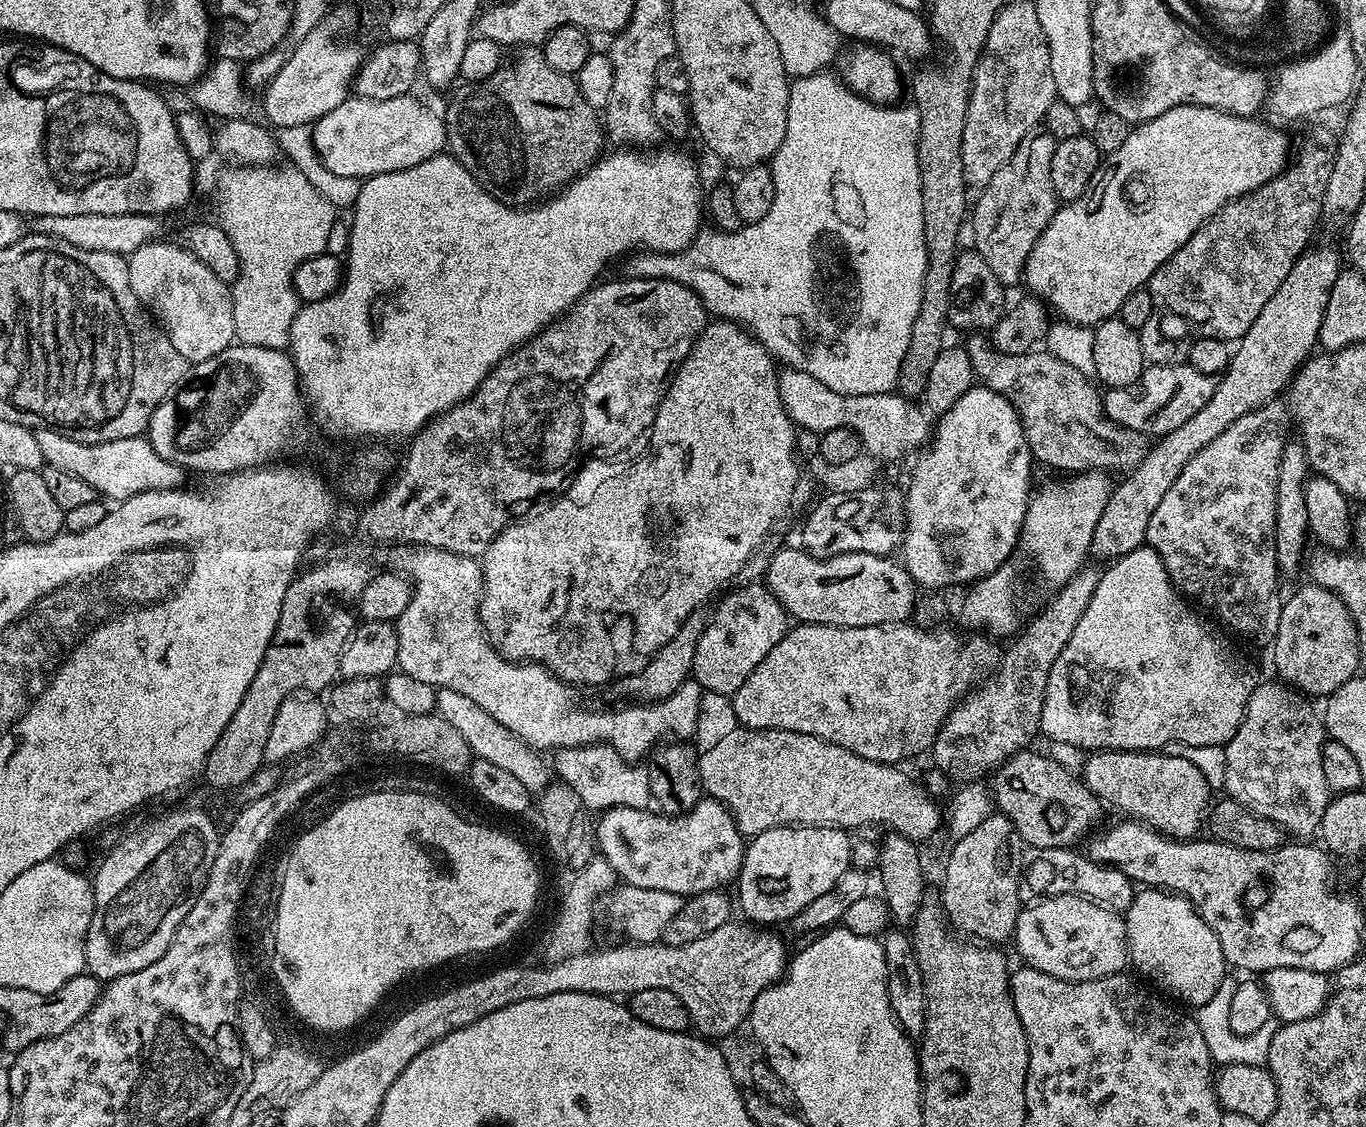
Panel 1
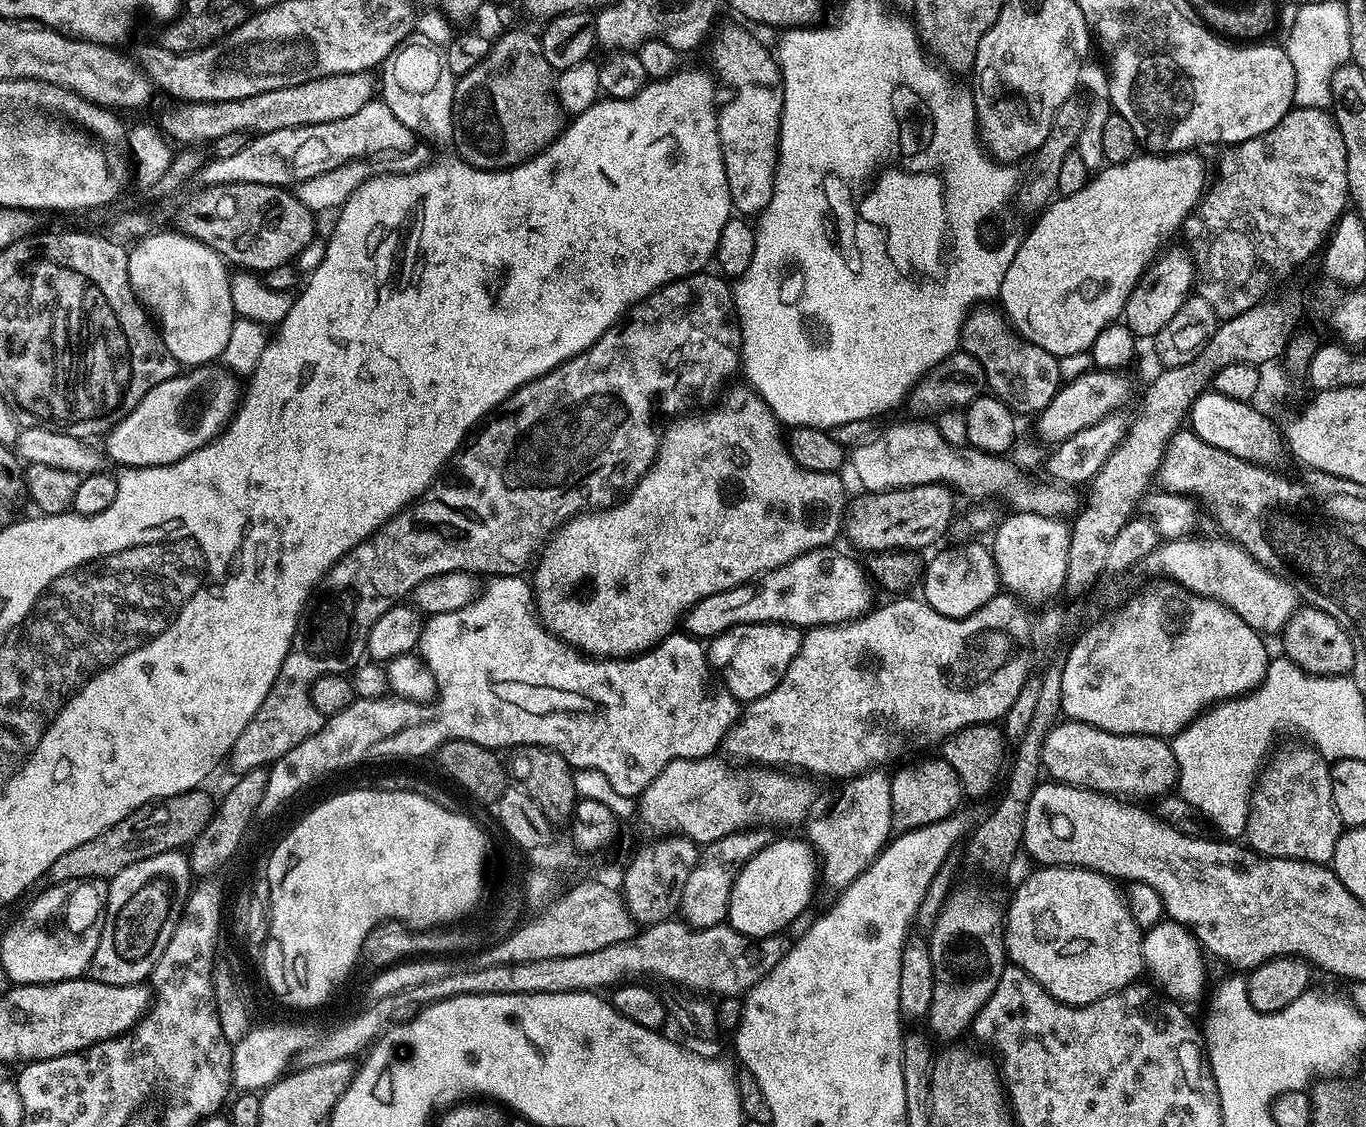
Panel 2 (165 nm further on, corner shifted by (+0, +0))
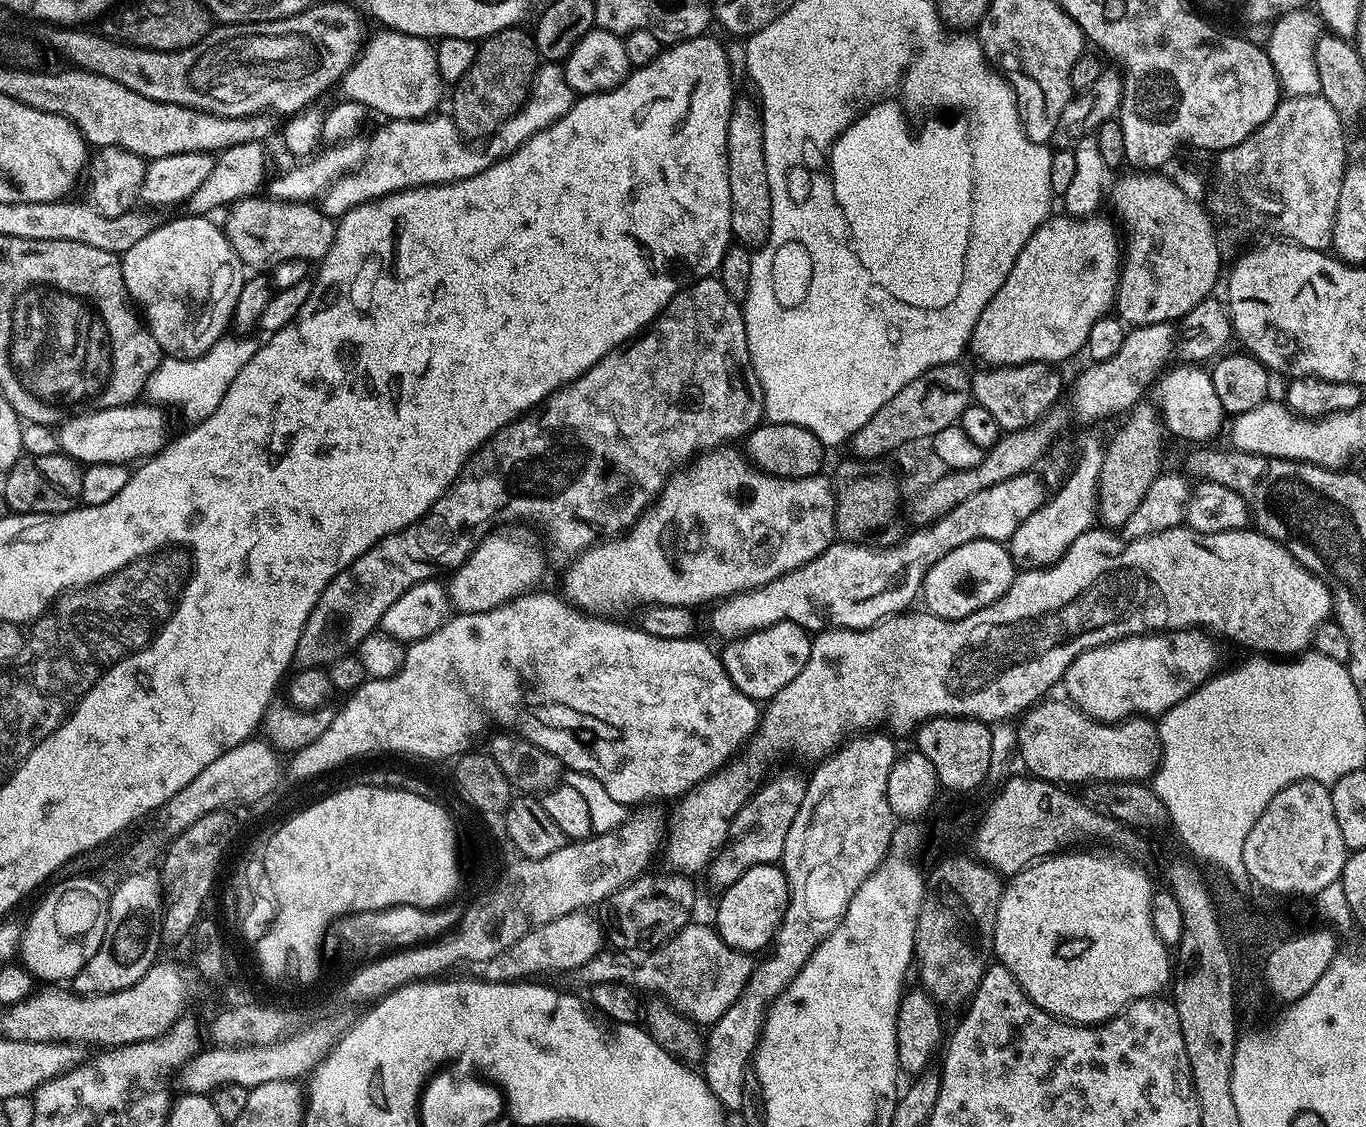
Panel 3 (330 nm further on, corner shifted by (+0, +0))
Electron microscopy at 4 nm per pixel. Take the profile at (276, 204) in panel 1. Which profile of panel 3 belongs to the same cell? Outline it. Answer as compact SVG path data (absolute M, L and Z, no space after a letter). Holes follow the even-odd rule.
M228 334L217 340L200 357L180 359L168 356L161 359L154 374L150 374L148 379L147 399L156 406L169 404L170 407L177 408L188 422L210 418L210 414L218 410L222 398L226 398L226 394L231 392L234 378L238 378L242 366L246 366L246 362L254 358L258 344L257 341L248 339L252 338L242 334Z

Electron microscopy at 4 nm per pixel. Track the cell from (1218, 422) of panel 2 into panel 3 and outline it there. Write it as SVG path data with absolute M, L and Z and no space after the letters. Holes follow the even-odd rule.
M1192 362L1179 363L1173 363L1167 370L1161 371L1155 381L1156 404L1160 407L1159 419L1169 433L1172 431L1174 435L1181 436L1184 440L1208 442L1204 440L1210 439L1223 424L1224 427L1226 424L1226 413L1217 391L1214 390L1211 371Z

